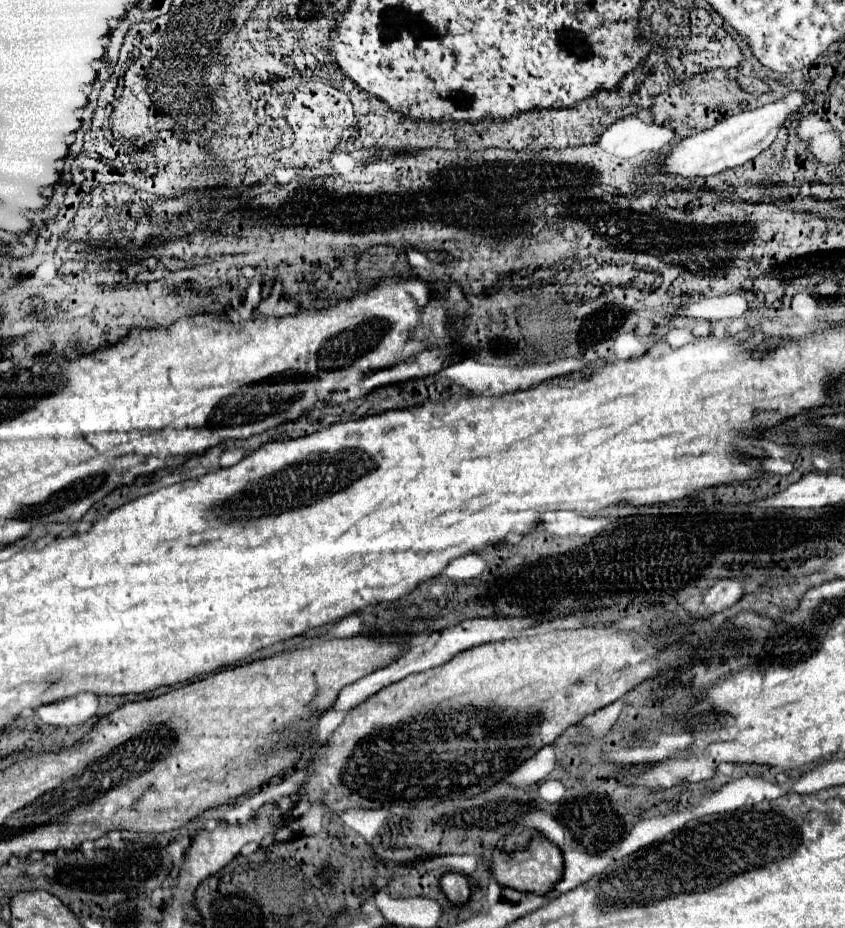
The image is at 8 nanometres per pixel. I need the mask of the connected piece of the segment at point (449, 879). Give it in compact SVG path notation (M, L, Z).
M447 872L441 878L441 888L445 892L445 896L449 898L449 902L461 906L469 900L469 880L459 874L459 872Z

